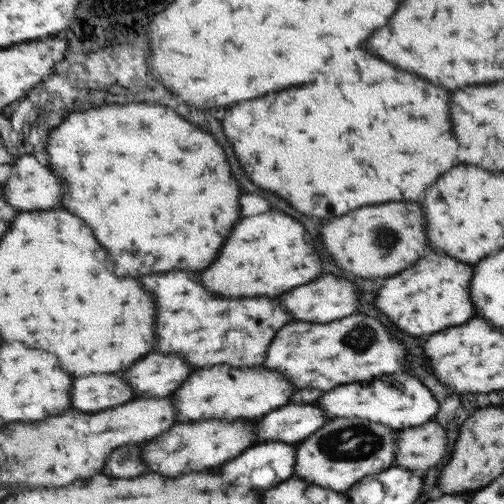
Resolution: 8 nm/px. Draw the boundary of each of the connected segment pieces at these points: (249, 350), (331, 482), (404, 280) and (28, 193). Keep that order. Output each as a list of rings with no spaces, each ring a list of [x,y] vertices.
[[[194,270],[150,274],[142,278],[142,284],[156,294],[158,302],[158,342],[154,350],[180,352],[194,368],[221,364],[242,368],[262,365],[276,332],[292,321],[292,315],[282,308],[278,298],[220,298],[202,286],[200,272]]]
[[[336,417],[329,421],[326,427],[296,443],[293,476],[324,488],[345,492],[364,476],[395,467],[399,430],[358,417]]]
[[[428,250],[414,266],[386,278],[375,294],[374,305],[390,323],[411,336],[430,336],[448,326],[460,326],[476,312],[468,288],[474,274],[472,266],[448,256],[446,251]]]
[[[24,155],[14,160],[10,164],[11,177],[3,182],[6,184],[6,198],[16,209],[22,211],[36,210],[44,211],[60,207],[60,202],[64,198],[64,187],[62,187],[62,177],[48,167],[37,157]]]

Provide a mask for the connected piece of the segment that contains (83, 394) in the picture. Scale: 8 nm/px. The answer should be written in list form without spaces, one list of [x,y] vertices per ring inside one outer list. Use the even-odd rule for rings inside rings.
[[[92,374],[74,380],[74,409],[84,413],[96,413],[126,405],[135,400],[130,384],[118,374]]]

